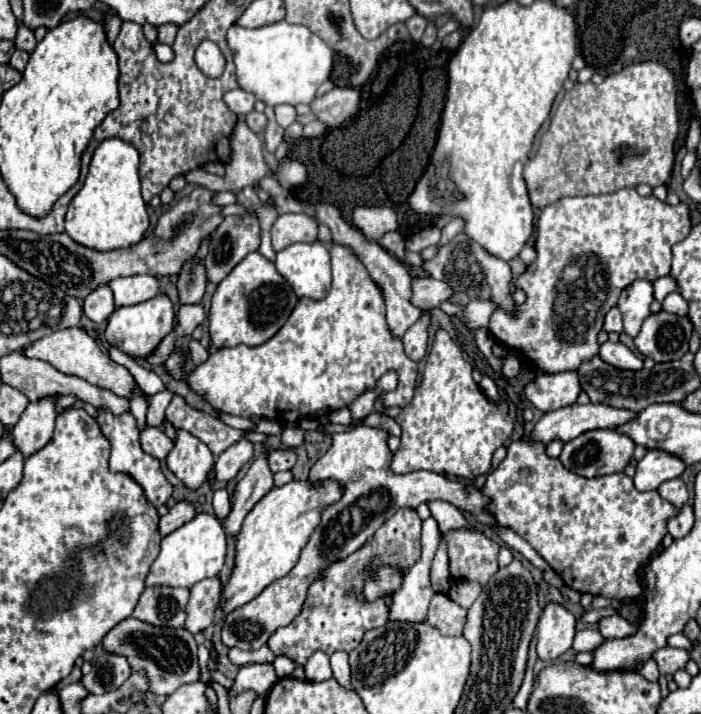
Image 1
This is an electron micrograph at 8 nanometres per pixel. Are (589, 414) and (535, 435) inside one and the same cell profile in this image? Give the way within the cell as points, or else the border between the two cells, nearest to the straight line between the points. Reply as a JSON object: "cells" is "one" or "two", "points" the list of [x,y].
{"cells":"one","points":[[552,418]]}

